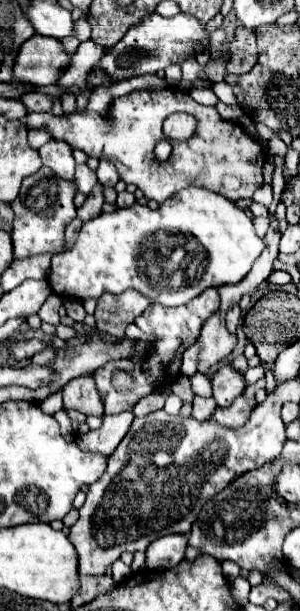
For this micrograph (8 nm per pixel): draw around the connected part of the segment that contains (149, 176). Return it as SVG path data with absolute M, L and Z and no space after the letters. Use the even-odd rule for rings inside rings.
M165 87L161 91L133 91L117 97L105 115L91 111L61 117L51 113L29 113L25 121L27 127L43 127L53 139L61 139L89 157L111 161L125 183L133 183L147 199L155 199L157 203L163 203L185 187L203 187L231 201L251 199L253 193L263 187L263 165L267 153L261 151L259 141L245 133L239 123L221 119L215 107L205 107L193 101L185 89ZM177 111L193 115L197 119L197 131L187 141L171 141L173 151L169 159L161 163L155 159L153 147L165 139L161 131L165 117Z

